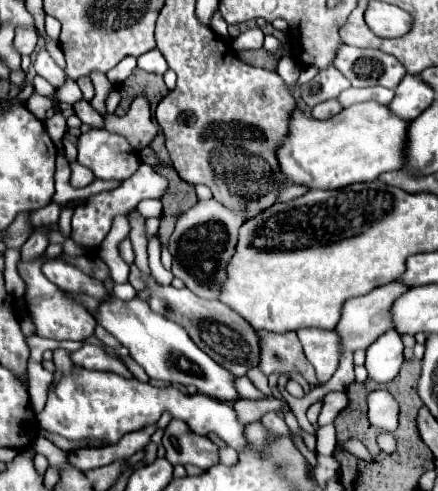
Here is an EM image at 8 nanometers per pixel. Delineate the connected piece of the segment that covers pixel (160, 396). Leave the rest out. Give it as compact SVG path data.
M66 350L53 352L52 360L56 364L54 382L48 390L46 408L40 414L36 414L36 420L44 430L58 432L60 436L76 442L100 440L106 446L112 446L124 434L156 424L158 418L168 410L172 418L184 421L196 434L207 436L214 432L236 450L242 450L244 446L244 426L236 420L234 408L226 406L226 402L218 402L204 394L190 396L178 390L176 386L152 386L136 378L124 378L116 372L86 370L82 366L72 364L70 354Z

